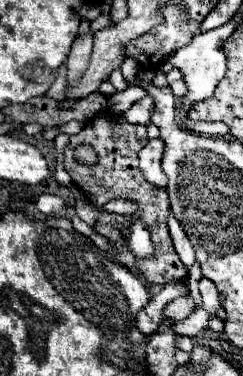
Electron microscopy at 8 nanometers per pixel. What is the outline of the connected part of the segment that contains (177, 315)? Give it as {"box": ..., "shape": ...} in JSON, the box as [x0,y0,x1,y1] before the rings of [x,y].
{"box":[164,295,196,321],"shape":[[[184,295],[184,297],[178,297],[172,303],[168,303],[168,307],[164,309],[164,317],[180,321],[180,319],[186,319],[192,311],[196,311],[194,297],[192,295]]]}

